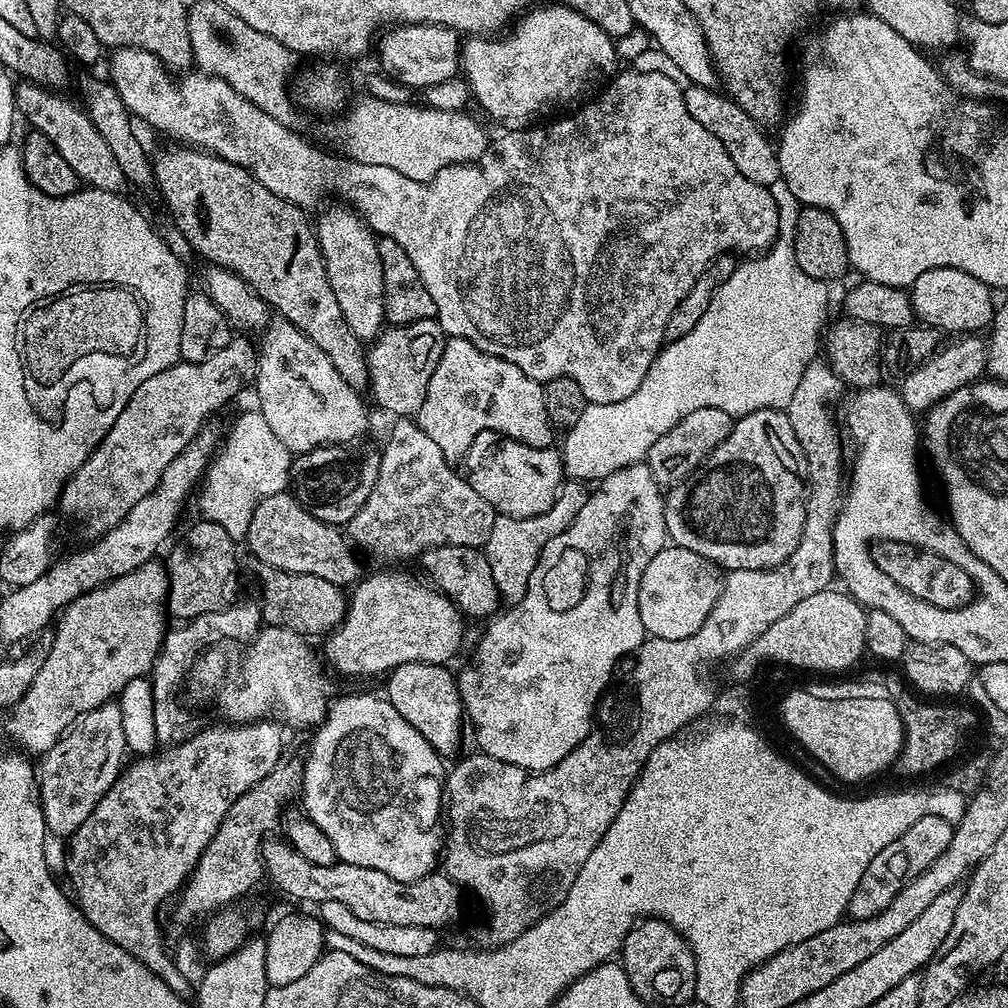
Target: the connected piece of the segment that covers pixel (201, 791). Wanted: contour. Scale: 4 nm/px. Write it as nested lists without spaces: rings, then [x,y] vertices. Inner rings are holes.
[[[272,718],[246,725],[218,722],[165,747],[161,756],[141,755],[133,759],[133,764],[129,763],[121,771],[110,790],[102,794],[90,818],[86,818],[67,841],[68,880],[76,891],[74,900],[80,911],[103,936],[110,938],[110,942],[122,946],[122,950],[158,974],[170,990],[187,993],[190,981],[182,976],[177,961],[164,953],[164,940],[160,937],[160,907],[184,887],[198,858],[202,858],[202,850],[210,846],[210,838],[214,838],[218,826],[222,826],[226,810],[230,810],[242,794],[262,782],[262,778],[280,763],[285,752],[284,736],[279,727],[281,725]]]

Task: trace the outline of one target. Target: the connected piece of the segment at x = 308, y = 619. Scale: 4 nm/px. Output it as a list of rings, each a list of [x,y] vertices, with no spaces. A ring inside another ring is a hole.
[[[266,564],[257,567],[256,580],[260,583],[258,607],[265,625],[273,628],[289,628],[305,637],[323,637],[344,620],[348,608],[346,592],[341,585],[326,582],[326,578],[314,578],[314,574],[294,574]]]

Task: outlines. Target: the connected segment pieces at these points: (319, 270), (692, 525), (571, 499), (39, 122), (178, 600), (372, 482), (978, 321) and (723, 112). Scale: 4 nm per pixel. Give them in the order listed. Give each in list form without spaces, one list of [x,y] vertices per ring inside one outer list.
[[[174,146],[164,148],[155,153],[152,160],[152,172],[156,175],[155,187],[164,195],[167,214],[182,232],[191,251],[205,256],[209,265],[224,268],[245,280],[252,291],[268,305],[276,308],[283,319],[288,320],[295,328],[302,330],[330,362],[334,362],[334,370],[342,374],[342,382],[357,390],[368,388],[368,354],[365,341],[350,330],[346,318],[342,318],[342,306],[338,306],[338,298],[334,298],[334,290],[328,281],[324,269],[324,256],[320,253],[320,245],[316,243],[313,225],[308,224],[305,209],[278,198],[266,190],[257,178],[233,162],[224,161],[206,151],[191,146]]]
[[[774,408],[754,410],[750,414],[739,417],[733,423],[730,434],[704,459],[704,463],[700,465],[695,474],[667,489],[664,498],[664,521],[668,531],[668,540],[675,547],[694,550],[694,554],[702,554],[702,558],[711,560],[713,564],[724,570],[763,570],[764,568],[773,568],[782,562],[786,562],[786,558],[790,558],[790,554],[794,554],[794,550],[798,550],[798,542],[802,538],[802,530],[806,522],[809,491],[808,463],[798,438],[794,438],[794,426],[790,426],[787,411]]]
[[[564,482],[556,494],[556,500],[542,514],[530,518],[514,518],[497,515],[494,530],[490,530],[490,538],[485,542],[482,552],[490,562],[490,574],[494,574],[495,585],[501,597],[510,604],[516,603],[525,596],[530,582],[530,574],[534,574],[536,563],[540,560],[542,550],[550,538],[562,534],[578,518],[578,510],[588,501],[589,493],[584,492],[585,485],[580,482]]]
[[[31,82],[17,83],[15,89],[17,113],[23,119],[25,116],[32,123],[31,127],[35,131],[46,134],[46,138],[50,138],[52,147],[58,154],[62,154],[62,158],[66,158],[70,170],[74,170],[77,181],[84,183],[85,180],[88,183],[85,185],[97,192],[120,194],[125,191],[123,188],[126,188],[126,181],[122,174],[122,166],[118,166],[110,146],[106,146],[102,134],[94,130],[94,122],[90,122],[88,113],[75,99],[67,100],[59,91]]]
[[[201,519],[184,536],[184,541],[169,554],[166,559],[166,575],[168,578],[168,598],[166,612],[169,617],[177,616],[180,622],[189,622],[202,614],[211,611],[222,611],[236,599],[236,591],[240,588],[240,564],[236,561],[237,541],[232,540],[230,534],[214,522]]]
[[[325,446],[301,452],[293,459],[292,476],[296,501],[323,524],[348,525],[354,514],[362,510],[366,498],[370,498],[370,490],[374,490],[380,469],[380,452],[363,452],[356,447]]]
[[[931,268],[926,270],[926,274],[922,274],[911,284],[910,295],[913,317],[927,327],[939,328],[941,333],[976,334],[981,331],[979,328],[987,329],[992,323],[994,315],[993,289],[983,284],[978,278],[974,278],[974,274],[966,274],[966,270],[961,268]]]
[[[691,85],[684,89],[686,110],[690,110],[690,114],[696,121],[706,126],[706,130],[710,130],[710,134],[714,134],[714,138],[718,138],[722,146],[726,146],[726,154],[734,158],[734,166],[742,170],[742,175],[750,178],[750,182],[758,182],[758,186],[771,189],[772,184],[780,180],[777,145],[773,141],[772,144],[768,141],[768,136],[764,133],[767,131],[752,120],[750,114],[746,114],[746,110],[742,110],[727,95],[719,96],[718,93],[720,92],[711,88]]]

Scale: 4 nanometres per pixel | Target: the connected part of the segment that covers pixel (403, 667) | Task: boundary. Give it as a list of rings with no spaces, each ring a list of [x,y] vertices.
[[[410,662],[400,664],[397,668],[387,673],[388,692],[386,699],[426,742],[442,758],[455,757],[460,748],[460,735],[466,728],[466,713],[464,703],[460,697],[460,685],[457,677],[448,673],[449,669],[442,664],[423,664],[422,662]]]

